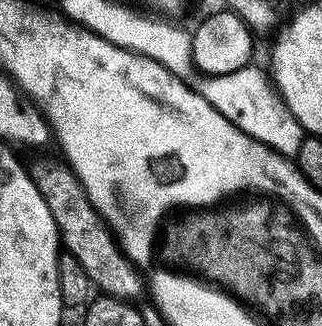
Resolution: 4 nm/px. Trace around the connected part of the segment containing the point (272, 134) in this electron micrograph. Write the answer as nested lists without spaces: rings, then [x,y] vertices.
[[[249,65],[234,73],[213,76],[205,80],[203,86],[201,85],[201,94],[206,101],[214,105],[214,109],[218,109],[218,113],[222,113],[222,117],[226,117],[226,121],[232,123],[249,138],[256,139],[279,155],[294,157],[304,143],[306,132],[266,79],[264,84],[263,77],[255,67]]]

